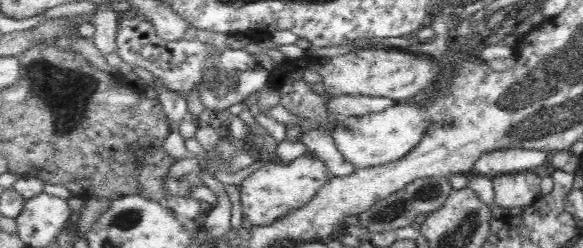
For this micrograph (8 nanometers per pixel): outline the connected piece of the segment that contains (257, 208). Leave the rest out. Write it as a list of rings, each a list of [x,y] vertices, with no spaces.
[[[310,149],[289,164],[267,163],[240,183],[242,215],[251,225],[271,225],[293,209],[307,205],[315,194],[333,177],[327,166]]]

